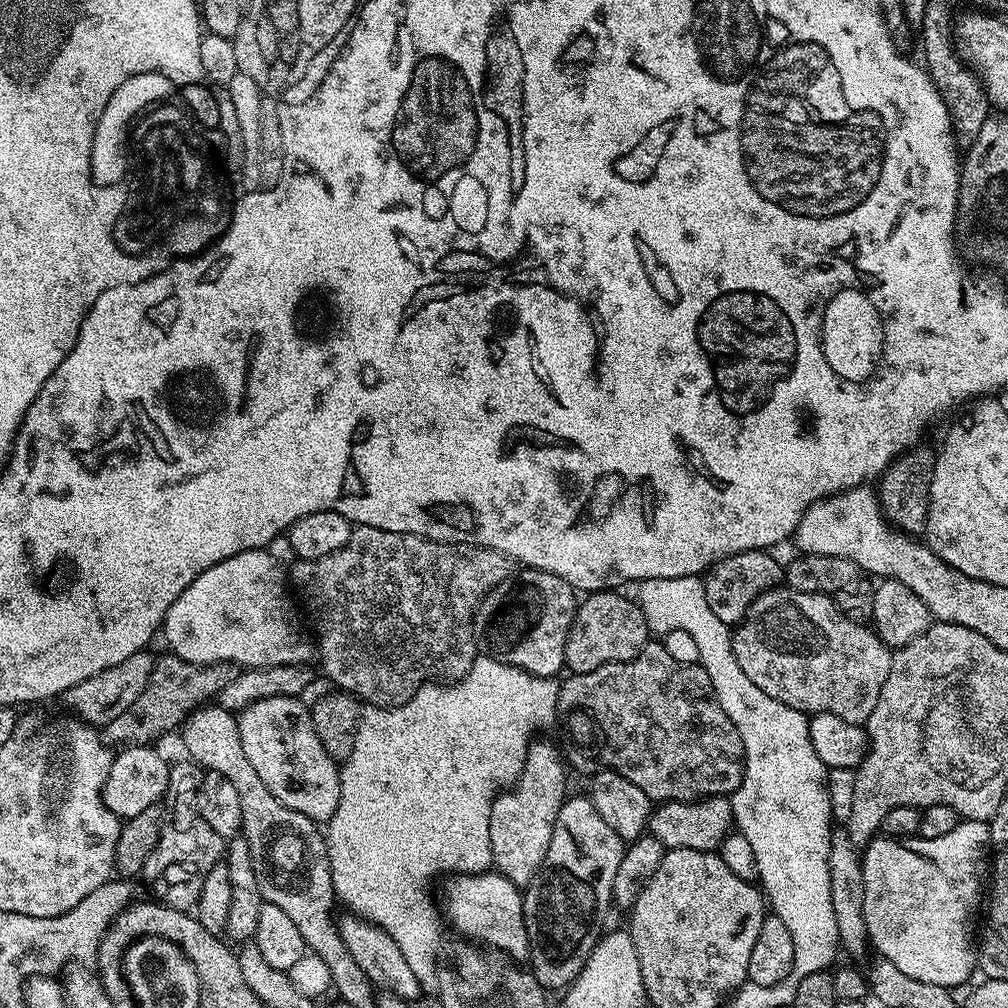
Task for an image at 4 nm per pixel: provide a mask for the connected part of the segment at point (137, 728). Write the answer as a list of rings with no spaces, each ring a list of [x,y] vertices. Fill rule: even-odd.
[[[171,654],[157,659],[152,666],[150,682],[146,682],[146,690],[138,694],[134,706],[114,722],[103,725],[102,739],[109,746],[148,746],[159,736],[172,732],[181,727],[184,721],[198,708],[205,707],[215,701],[230,682],[234,682],[238,668],[231,664],[191,664],[182,658]]]

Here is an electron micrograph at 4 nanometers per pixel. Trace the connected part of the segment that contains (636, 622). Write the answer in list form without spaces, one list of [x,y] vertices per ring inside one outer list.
[[[616,590],[594,592],[579,601],[566,638],[564,668],[569,673],[589,672],[619,660],[632,660],[649,643],[650,633],[639,604],[635,599],[628,597],[627,600],[620,594]]]

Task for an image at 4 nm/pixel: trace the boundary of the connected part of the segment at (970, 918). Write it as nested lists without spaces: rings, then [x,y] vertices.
[[[961,819],[950,834],[942,838],[901,838],[898,836],[877,835],[866,845],[862,852],[860,861],[862,866],[862,886],[864,887],[864,897],[862,906],[864,907],[864,917],[866,918],[866,930],[868,938],[873,949],[877,948],[879,955],[883,959],[894,962],[898,970],[903,970],[910,974],[910,978],[918,978],[918,982],[934,982],[934,986],[943,988],[953,988],[959,984],[969,983],[973,978],[972,971],[975,973],[978,968],[978,920],[976,924],[976,911],[981,911],[982,900],[980,904],[980,891],[984,888],[984,871],[987,873],[990,868],[990,828],[985,821]]]

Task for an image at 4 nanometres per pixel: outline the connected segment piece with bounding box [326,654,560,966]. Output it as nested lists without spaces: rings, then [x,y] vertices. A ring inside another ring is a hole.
[[[487,654],[477,655],[476,661],[470,666],[470,670],[461,680],[455,682],[429,682],[423,684],[422,687],[414,694],[414,698],[410,698],[402,706],[397,708],[373,708],[371,706],[365,707],[360,713],[360,725],[358,726],[358,734],[354,738],[354,750],[350,750],[350,758],[343,761],[339,765],[340,770],[340,797],[338,798],[338,806],[334,810],[334,814],[328,821],[326,821],[326,839],[328,841],[328,857],[330,858],[330,870],[332,871],[332,885],[336,891],[337,901],[342,905],[345,904],[347,911],[353,916],[360,916],[363,920],[368,920],[371,924],[377,924],[382,930],[386,930],[386,934],[390,934],[390,938],[394,938],[394,942],[398,942],[398,946],[404,949],[406,954],[406,962],[410,962],[413,966],[421,966],[420,964],[429,964],[429,966],[437,963],[440,950],[442,947],[442,935],[440,936],[440,920],[442,924],[442,916],[438,911],[438,904],[432,901],[432,896],[428,893],[428,887],[432,884],[432,879],[435,876],[440,876],[443,872],[447,874],[455,874],[458,876],[473,876],[479,872],[489,871],[493,867],[492,851],[490,850],[490,810],[492,809],[492,802],[496,799],[501,790],[507,789],[509,786],[516,783],[524,769],[526,762],[526,754],[528,747],[532,745],[536,732],[539,728],[553,727],[554,721],[557,719],[558,713],[556,707],[558,706],[558,698],[560,697],[560,684],[551,676],[535,676],[526,670],[522,670],[518,666],[510,666],[506,662],[498,662],[493,656]]]

